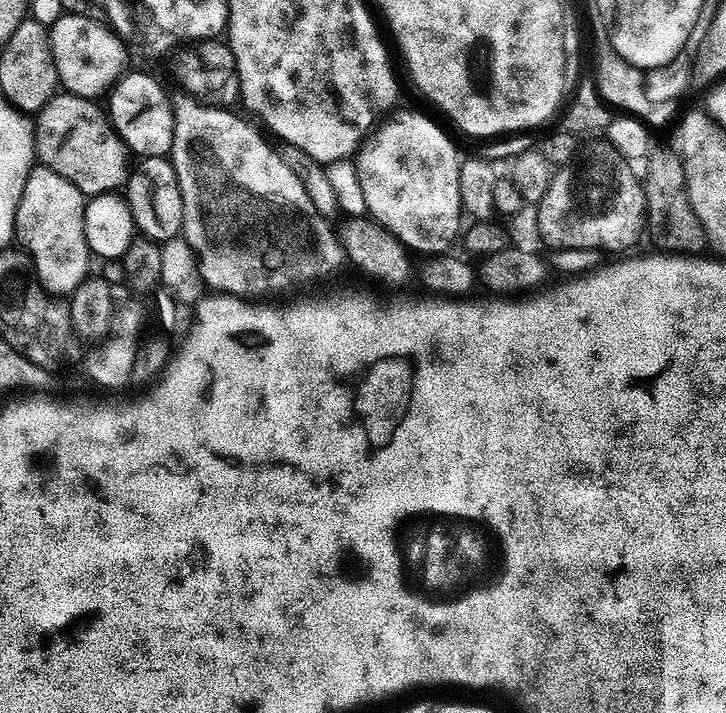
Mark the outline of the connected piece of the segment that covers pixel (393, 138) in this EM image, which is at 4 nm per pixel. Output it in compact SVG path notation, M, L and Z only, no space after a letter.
M399 112L371 133L354 160L368 216L413 253L444 254L462 232L458 190L462 155L430 117L420 112Z

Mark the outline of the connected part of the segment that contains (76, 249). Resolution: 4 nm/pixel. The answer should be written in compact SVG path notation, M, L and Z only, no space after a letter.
M43 166L33 167L18 202L15 243L28 253L41 287L57 298L71 294L90 272L90 253L84 229L85 203L86 197L73 184L66 182L62 174L54 174L54 170Z

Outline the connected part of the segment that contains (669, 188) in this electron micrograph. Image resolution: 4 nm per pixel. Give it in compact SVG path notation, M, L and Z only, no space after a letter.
M653 147L647 157L648 169L642 182L642 201L646 209L646 236L657 244L664 254L694 256L703 253L709 247L708 235L698 220L688 197L688 188L684 184L684 162L673 149Z

